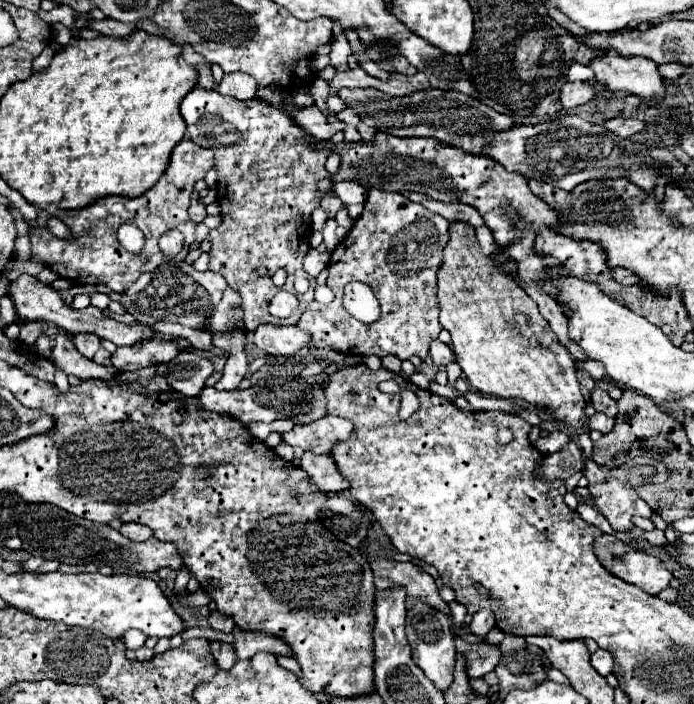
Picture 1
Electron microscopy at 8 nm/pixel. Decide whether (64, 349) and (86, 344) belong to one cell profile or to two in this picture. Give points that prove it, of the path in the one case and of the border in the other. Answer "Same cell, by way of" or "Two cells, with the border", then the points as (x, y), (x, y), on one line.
Two cells, with the border (75, 336), (74, 345), (76, 346), (76, 349), (78, 349), (78, 351), (81, 353), (81, 356), (93, 360)

